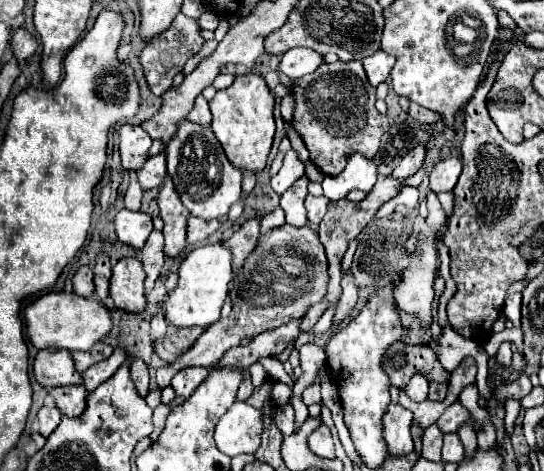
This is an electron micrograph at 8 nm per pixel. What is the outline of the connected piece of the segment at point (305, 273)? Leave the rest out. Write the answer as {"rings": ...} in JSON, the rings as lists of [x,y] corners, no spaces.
{"rings":[[[284,224],[264,236],[258,238],[258,246],[246,258],[240,274],[232,282],[230,298],[232,298],[232,314],[228,318],[220,318],[218,322],[208,326],[206,332],[196,340],[196,344],[170,366],[158,368],[156,382],[160,388],[166,388],[172,376],[186,366],[206,366],[212,368],[226,350],[240,344],[242,336],[258,336],[264,330],[278,328],[292,318],[300,318],[308,312],[308,308],[320,302],[326,296],[328,288],[328,262],[324,248],[318,240],[314,228],[294,228]]]}

